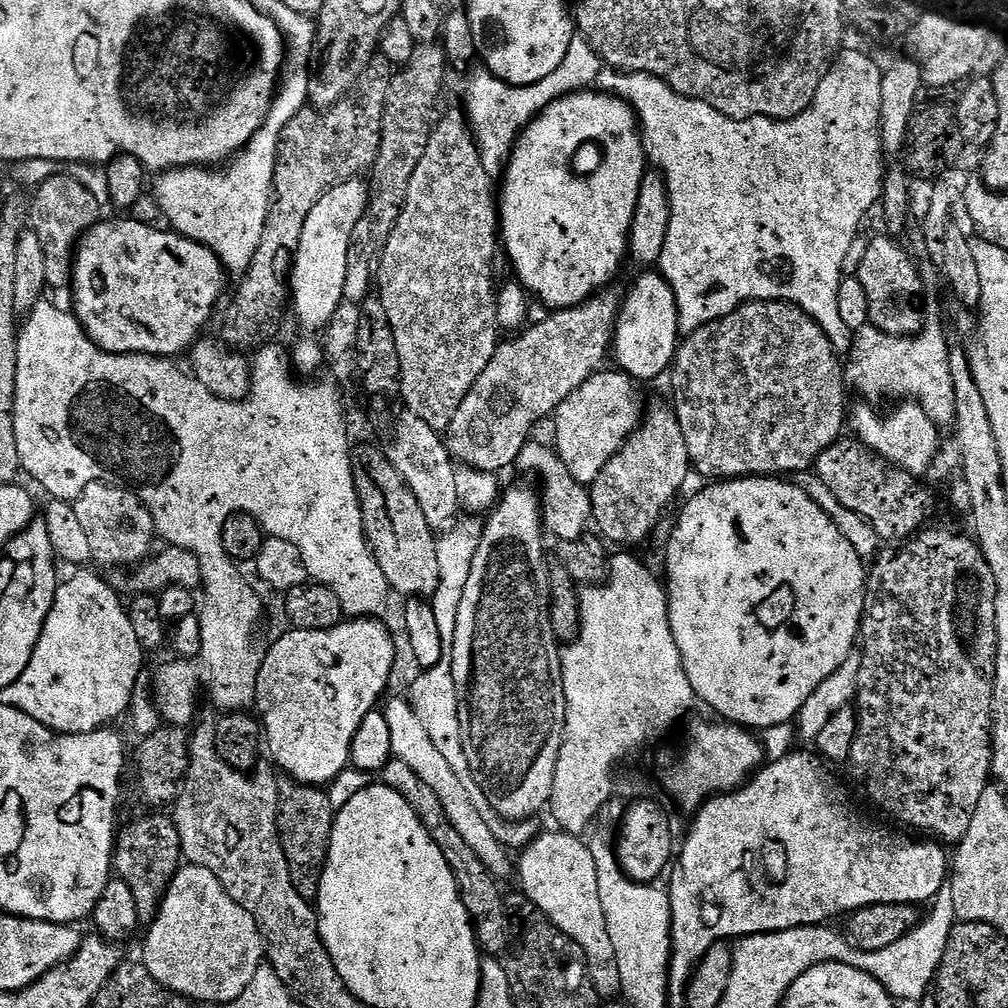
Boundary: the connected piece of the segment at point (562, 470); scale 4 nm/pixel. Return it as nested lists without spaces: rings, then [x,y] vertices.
[[[530,442],[522,450],[518,461],[519,467],[524,467],[528,472],[540,472],[540,484],[544,487],[542,492],[542,523],[549,533],[556,535],[557,541],[579,540],[589,531],[588,524],[593,523],[592,494],[585,485],[580,484],[566,470],[566,462],[557,456],[551,447],[544,444]]]

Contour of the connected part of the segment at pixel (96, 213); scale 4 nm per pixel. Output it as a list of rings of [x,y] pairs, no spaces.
[[[72,174],[49,178],[35,189],[34,195],[36,197],[32,200],[32,208],[30,204],[30,228],[38,234],[38,242],[42,242],[42,251],[46,253],[46,282],[51,289],[67,289],[72,282],[74,249],[85,232],[101,223],[102,205]]]

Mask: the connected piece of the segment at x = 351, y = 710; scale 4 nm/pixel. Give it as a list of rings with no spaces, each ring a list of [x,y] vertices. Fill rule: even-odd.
[[[348,618],[330,630],[292,628],[267,646],[257,678],[254,708],[263,735],[268,735],[266,752],[288,771],[285,773],[291,779],[302,784],[328,786],[344,767],[349,767],[354,734],[358,726],[362,726],[362,718],[381,703],[380,695],[396,664],[396,644],[382,621],[380,618]]]

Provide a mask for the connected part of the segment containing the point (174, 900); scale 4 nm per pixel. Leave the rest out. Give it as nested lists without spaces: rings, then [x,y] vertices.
[[[188,864],[172,877],[170,886],[163,889],[164,901],[156,912],[156,921],[144,940],[144,956],[142,962],[150,970],[150,974],[164,985],[169,992],[177,996],[186,996],[189,1001],[196,1000],[237,1000],[250,986],[254,974],[262,966],[266,956],[266,945],[260,934],[260,927],[254,918],[238,902],[226,894],[222,882],[210,874],[210,870],[199,868],[197,864]]]

